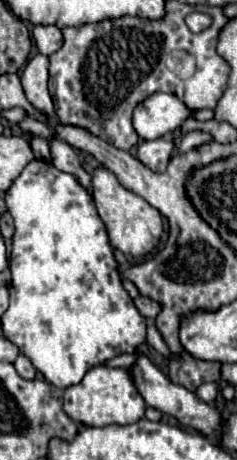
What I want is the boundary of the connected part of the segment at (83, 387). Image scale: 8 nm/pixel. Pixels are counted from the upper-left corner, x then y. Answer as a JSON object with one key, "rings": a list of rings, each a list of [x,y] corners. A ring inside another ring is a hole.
{"rings":[[[94,366],[86,372],[84,380],[76,386],[64,390],[64,412],[80,424],[86,426],[128,426],[136,420],[144,418],[146,404],[136,390],[132,374],[124,368],[110,368],[110,366]]]}

